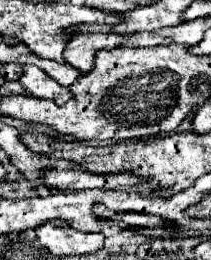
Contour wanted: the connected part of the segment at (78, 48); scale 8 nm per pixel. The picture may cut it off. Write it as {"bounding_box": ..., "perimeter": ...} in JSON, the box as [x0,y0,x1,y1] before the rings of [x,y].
{"bounding_box":[65,33,127,73],"perimeter":[[[87,33],[87,35],[77,35],[77,39],[69,41],[69,47],[65,49],[65,59],[69,65],[79,69],[81,73],[89,73],[93,69],[93,59],[95,53],[101,49],[115,49],[121,47],[127,41],[125,35],[115,35],[115,33]]]}

